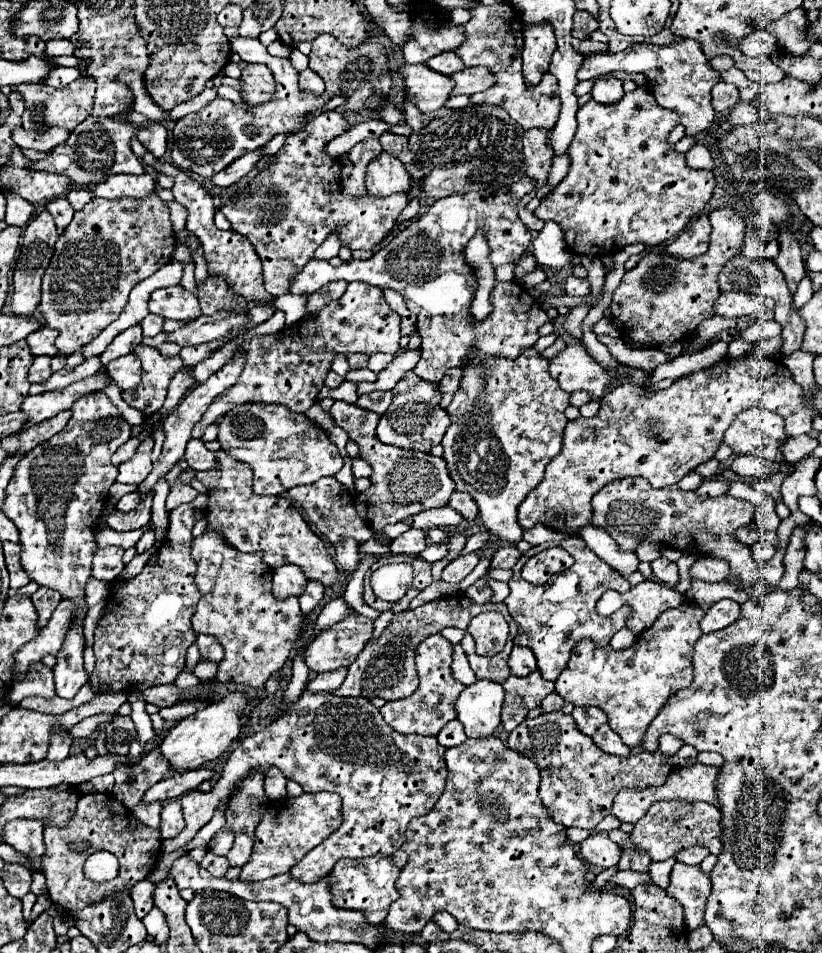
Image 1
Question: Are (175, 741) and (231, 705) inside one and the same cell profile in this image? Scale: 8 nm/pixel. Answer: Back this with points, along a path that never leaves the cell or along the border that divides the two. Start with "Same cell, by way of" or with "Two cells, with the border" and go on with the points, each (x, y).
Same cell, by way of (188, 743)

